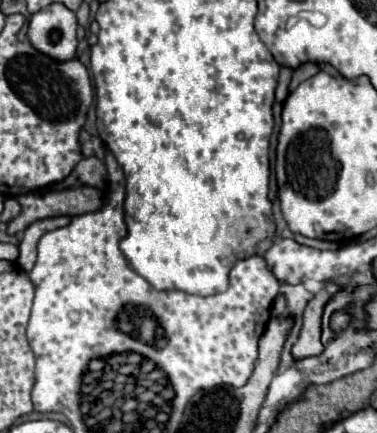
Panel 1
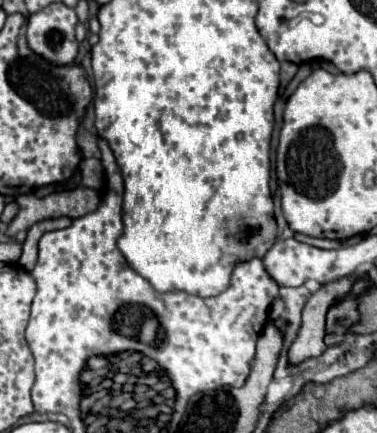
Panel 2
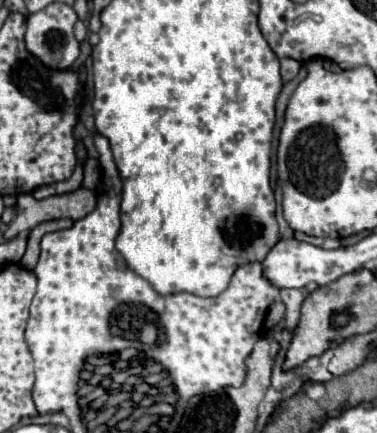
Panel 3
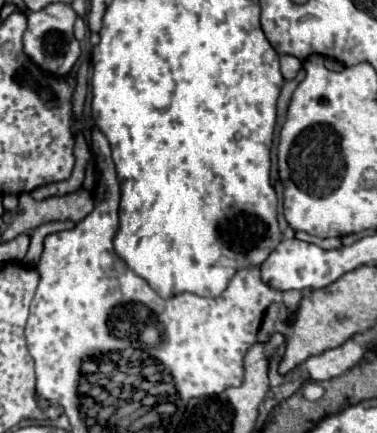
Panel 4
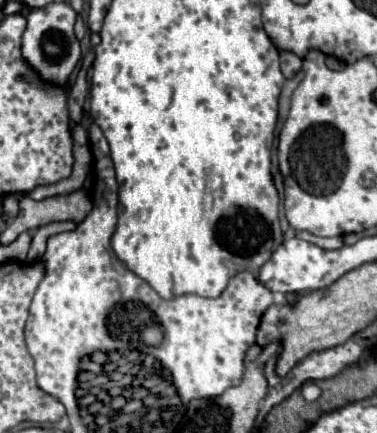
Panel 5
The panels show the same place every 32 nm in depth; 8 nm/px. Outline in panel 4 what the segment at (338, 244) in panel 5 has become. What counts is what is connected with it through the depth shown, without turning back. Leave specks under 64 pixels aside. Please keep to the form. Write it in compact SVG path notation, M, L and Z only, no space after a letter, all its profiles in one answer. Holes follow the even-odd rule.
M296 232L296 238L306 240L306 242L312 242L312 244L316 244L316 246L320 246L320 248L326 248L326 250L330 250L330 248L340 248L340 246L342 246L342 240L340 240L340 238L318 238L318 236L310 236L310 234L306 234L306 232Z

